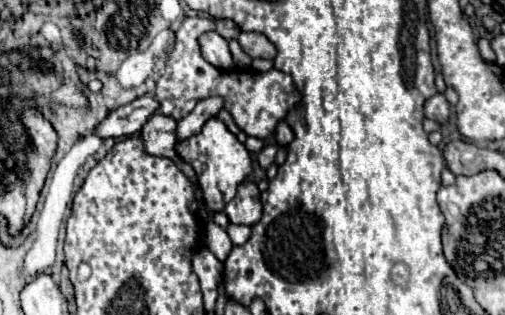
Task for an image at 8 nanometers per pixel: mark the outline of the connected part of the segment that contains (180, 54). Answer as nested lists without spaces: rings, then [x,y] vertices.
[[[190,17],[184,19],[180,29],[176,31],[174,47],[168,53],[166,67],[160,73],[160,79],[156,81],[156,89],[154,89],[154,99],[160,103],[158,113],[172,117],[174,121],[180,121],[194,109],[198,101],[206,97],[222,97],[224,109],[230,111],[232,119],[246,135],[258,139],[270,137],[276,129],[276,123],[286,119],[288,111],[300,103],[300,93],[294,87],[292,77],[278,69],[270,69],[264,73],[252,69],[238,71],[236,67],[232,67],[230,71],[216,69],[200,53],[198,37],[202,31],[204,31],[204,23],[194,23],[190,21]]]

